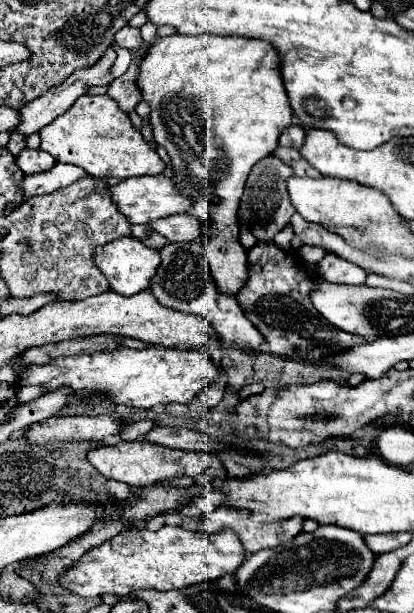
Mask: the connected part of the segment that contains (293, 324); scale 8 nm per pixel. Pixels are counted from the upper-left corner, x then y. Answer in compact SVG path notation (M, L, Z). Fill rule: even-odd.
M263 241L263 243L257 243L253 249L249 249L247 257L249 257L249 281L237 293L237 303L251 319L251 323L265 335L269 353L281 355L293 361L321 361L325 357L333 357L337 353L345 353L345 351L351 351L353 347L367 343L363 337L339 331L313 307L311 291L321 281L321 277L309 265L305 267L295 253L281 249L273 241ZM273 279L281 279L277 281L283 287L279 293L279 299L273 299L275 295ZM273 309L277 309L279 315L273 315ZM281 309L285 309L285 315L281 315ZM315 339L317 339L317 345L315 345Z

